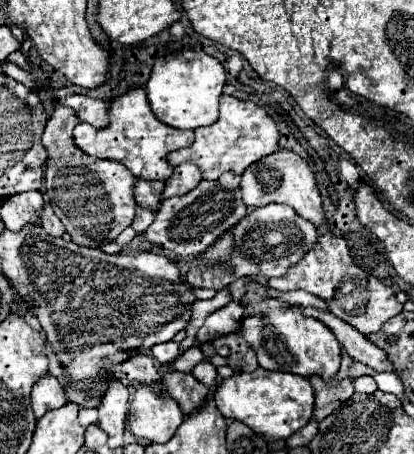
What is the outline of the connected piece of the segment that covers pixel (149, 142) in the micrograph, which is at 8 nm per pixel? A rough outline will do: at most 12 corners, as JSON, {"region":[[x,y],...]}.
{"region":[[142,86],[112,98],[110,124],[80,122],[74,142],[122,162],[136,178],[164,182],[166,154],[192,130],[158,118]]}

